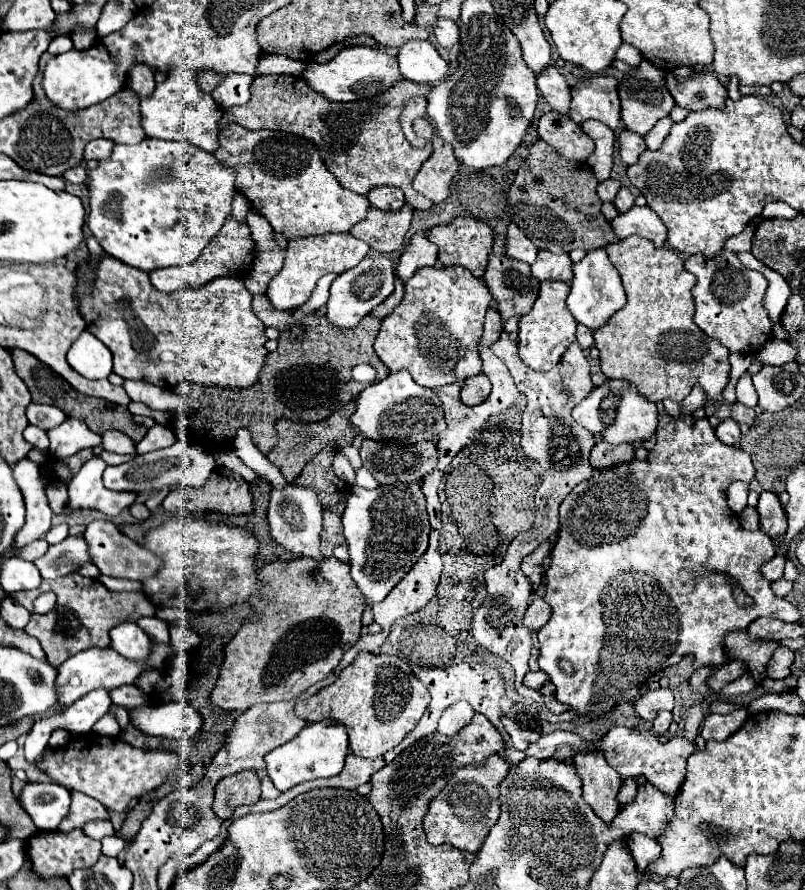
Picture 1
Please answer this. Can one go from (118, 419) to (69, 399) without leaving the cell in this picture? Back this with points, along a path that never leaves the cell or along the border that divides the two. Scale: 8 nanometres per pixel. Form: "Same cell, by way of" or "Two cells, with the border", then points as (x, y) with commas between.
Same cell, by way of (91, 416)

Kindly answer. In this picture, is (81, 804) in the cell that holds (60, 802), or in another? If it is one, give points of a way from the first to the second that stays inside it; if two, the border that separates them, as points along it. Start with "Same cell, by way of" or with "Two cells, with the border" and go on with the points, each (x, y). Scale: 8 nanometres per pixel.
Two cells, with the border (58, 830), (58, 825), (60, 825), (60, 823), (64, 820), (64, 817), (66, 817), (66, 815), (68, 815), (68, 813), (70, 812), (72, 793)

